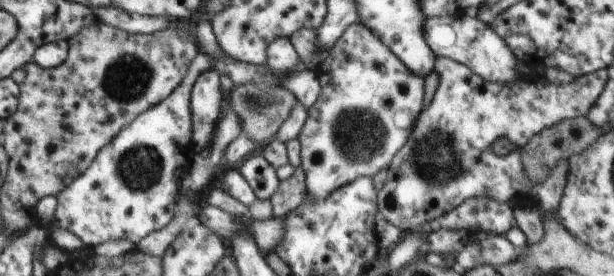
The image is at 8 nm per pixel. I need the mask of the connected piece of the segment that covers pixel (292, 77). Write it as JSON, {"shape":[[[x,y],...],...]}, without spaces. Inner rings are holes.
{"shape":[[[305,67],[285,74],[282,77],[282,86],[293,93],[306,109],[309,109],[317,101],[322,90],[317,71],[308,70]]]}

